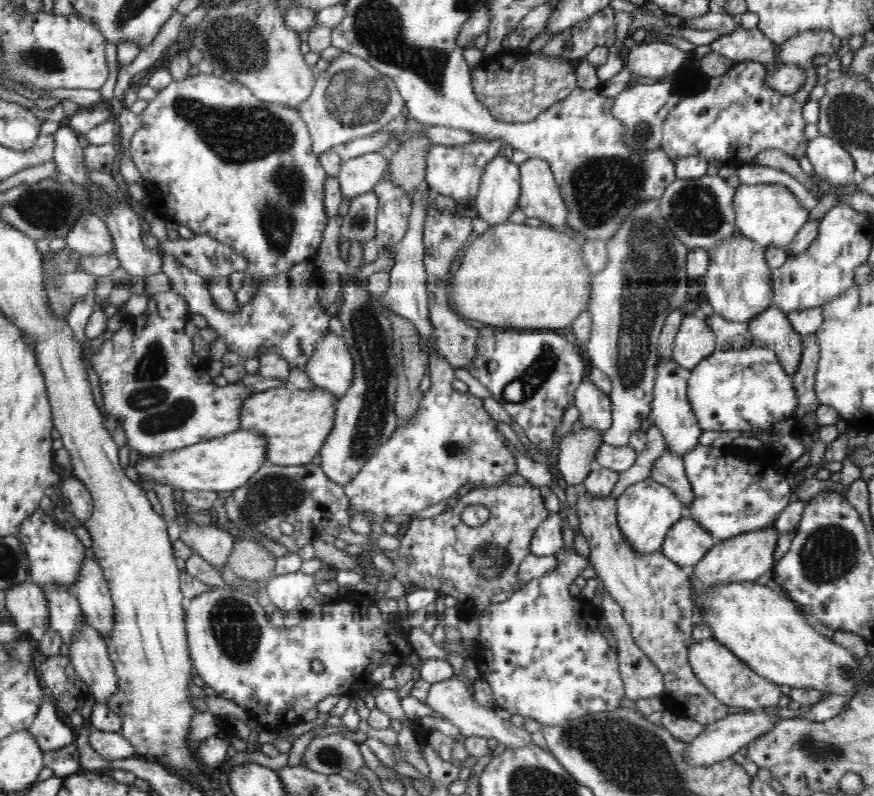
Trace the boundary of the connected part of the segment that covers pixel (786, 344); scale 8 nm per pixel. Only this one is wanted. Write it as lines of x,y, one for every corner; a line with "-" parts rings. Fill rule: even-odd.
770,306
747,323
756,344
774,350
786,374
792,376
802,360
804,345
803,335
794,330
787,314

